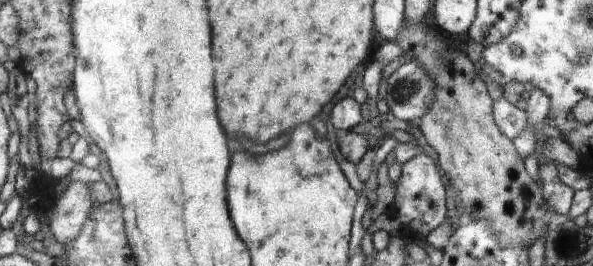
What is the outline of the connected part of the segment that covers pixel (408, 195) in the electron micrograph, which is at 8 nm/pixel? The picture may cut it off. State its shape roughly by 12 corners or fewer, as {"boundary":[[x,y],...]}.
{"boundary":[[419,152],[401,166],[393,214],[427,236],[447,218],[442,176]]}

